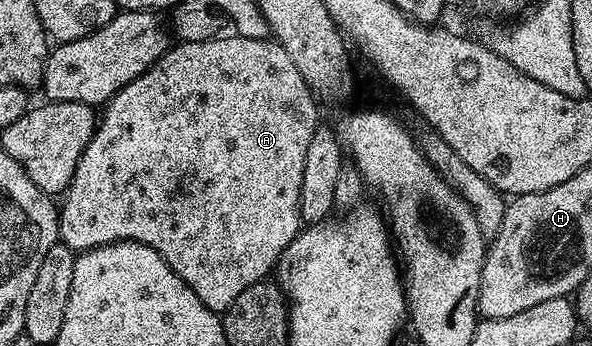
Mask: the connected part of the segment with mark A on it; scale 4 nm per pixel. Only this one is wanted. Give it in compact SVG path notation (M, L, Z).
M214 38L204 42L179 42L172 45L137 80L125 84L106 103L98 119L95 134L89 140L85 152L71 177L71 183L62 195L59 210L59 236L62 245L82 252L114 242L140 242L156 250L169 264L169 268L205 304L205 308L222 312L245 292L254 282L262 282L274 271L281 252L299 235L299 197L301 196L301 175L305 173L305 151L313 137L315 127L320 125L319 110L315 107L317 98L297 72L296 65L289 60L285 48L275 40L267 38Z

